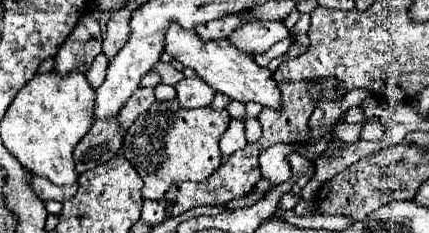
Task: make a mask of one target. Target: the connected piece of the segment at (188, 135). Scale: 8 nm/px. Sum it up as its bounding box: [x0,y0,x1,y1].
[123,100,231,200]

